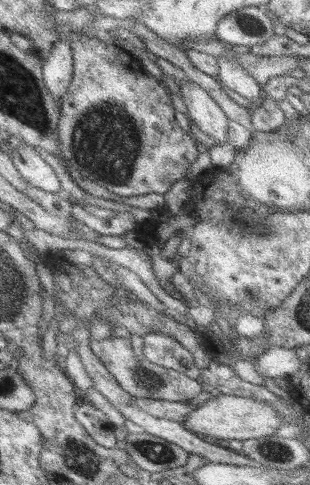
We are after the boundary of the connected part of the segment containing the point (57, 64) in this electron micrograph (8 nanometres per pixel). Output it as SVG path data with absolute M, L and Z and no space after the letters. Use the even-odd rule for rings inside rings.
M66 37L60 38L52 44L48 55L42 62L43 84L58 104L61 101L61 95L70 83L73 70L72 50Z

